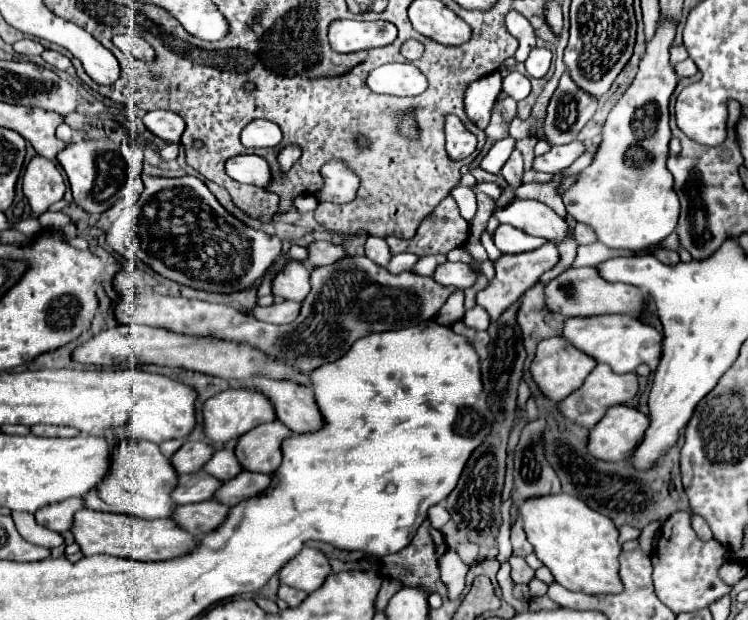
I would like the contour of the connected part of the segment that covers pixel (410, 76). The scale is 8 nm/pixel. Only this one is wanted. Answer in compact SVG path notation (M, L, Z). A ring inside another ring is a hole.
M387 63L367 75L367 87L375 93L413 97L425 91L427 79L413 63Z

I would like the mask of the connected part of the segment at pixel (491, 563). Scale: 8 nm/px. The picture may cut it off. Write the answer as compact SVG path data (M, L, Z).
M487 557L487 559L483 559L483 561L479 561L479 563L473 565L473 569L467 573L467 583L471 583L473 577L477 577L477 575L487 575L487 577L491 577L491 581L495 583L495 573L497 573L497 571L499 571L497 559Z

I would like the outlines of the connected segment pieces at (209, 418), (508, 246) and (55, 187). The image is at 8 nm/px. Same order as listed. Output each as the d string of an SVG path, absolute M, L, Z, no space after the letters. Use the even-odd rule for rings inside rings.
M227 389L203 403L203 433L215 445L223 445L231 439L241 437L243 433L251 431L261 423L269 423L275 419L273 407L265 395L259 395L251 389Z
M499 225L493 233L493 241L501 253L513 253L511 249L517 249L515 253L527 253L539 249L547 239L543 237L533 237L525 231L519 231L513 225Z
M35 155L25 169L23 193L29 199L31 217L35 219L45 213L49 205L63 199L65 183L57 165L41 155Z

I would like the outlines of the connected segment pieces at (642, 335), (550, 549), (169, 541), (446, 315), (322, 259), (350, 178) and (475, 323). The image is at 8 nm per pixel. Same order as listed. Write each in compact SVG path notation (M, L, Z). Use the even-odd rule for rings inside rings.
M597 315L597 317L567 317L561 331L563 339L593 357L597 363L609 365L615 373L631 373L639 363L647 363L651 369L657 367L661 355L661 335L651 325L631 315Z
M565 493L529 499L529 503L521 505L521 515L527 539L535 547L535 555L565 589L587 595L613 595L623 591L623 581L619 577L619 531L609 517Z
M79 509L73 515L71 533L83 555L113 555L137 561L161 561L183 555L195 547L195 537L191 537L187 531L181 531L173 519L139 519L127 513L97 513L91 509Z
M455 291L455 293L445 301L445 305L439 309L435 321L441 323L441 325L453 325L455 321L459 321L459 319L463 317L463 313L465 313L463 301L465 301L463 291Z
M313 241L309 247L309 257L307 261L311 265L329 265L333 263L333 259L341 259L341 255L347 255L345 249L341 245L335 245L335 243L327 243L327 241Z
M341 159L327 161L321 167L321 177L325 179L325 187L317 193L319 201L349 203L359 189L357 173Z
M475 305L471 311L465 313L463 323L465 323L465 327L477 329L477 331L485 331L489 327L489 315L487 315L487 311L483 307Z

